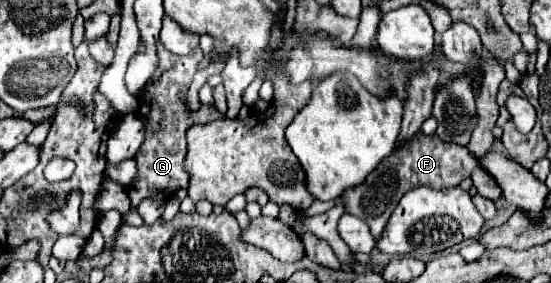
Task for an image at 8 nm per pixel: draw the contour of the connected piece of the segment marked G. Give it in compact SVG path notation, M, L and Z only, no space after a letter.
M157 45L159 51L159 83L147 83L141 93L141 119L145 121L145 141L141 145L141 151L135 155L137 161L137 177L127 187L131 205L137 207L143 199L155 199L155 201L167 201L175 195L177 189L187 189L189 173L185 171L185 155L187 155L187 141L185 131L191 125L197 123L211 123L217 119L225 119L223 113L219 113L213 105L203 105L197 111L191 111L185 103L187 89L193 81L193 75L197 71L197 65L203 61L203 53L195 51L187 57L173 55L163 49L163 45Z

